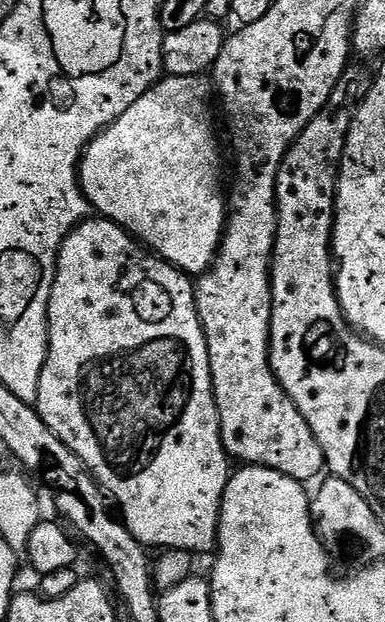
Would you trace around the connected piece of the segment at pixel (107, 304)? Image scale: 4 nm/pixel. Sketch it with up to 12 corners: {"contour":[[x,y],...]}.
{"contour":[[60,245],[42,420],[145,547],[215,551],[230,459],[189,275]]}

